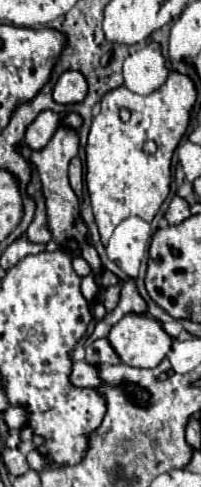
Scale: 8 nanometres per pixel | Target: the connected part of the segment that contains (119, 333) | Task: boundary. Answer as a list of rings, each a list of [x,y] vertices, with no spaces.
[[[135,312],[123,316],[107,338],[121,362],[135,368],[155,368],[173,344],[173,338],[163,330],[159,320]]]

